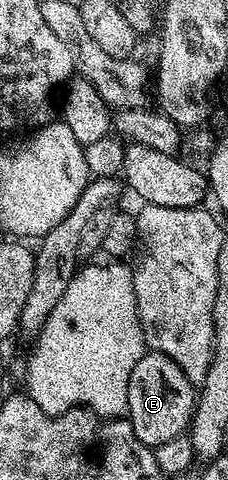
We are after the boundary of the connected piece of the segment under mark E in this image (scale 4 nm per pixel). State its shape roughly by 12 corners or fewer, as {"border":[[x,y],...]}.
{"border":[[147,352],[127,384],[127,420],[156,448],[188,431],[195,386]]}

